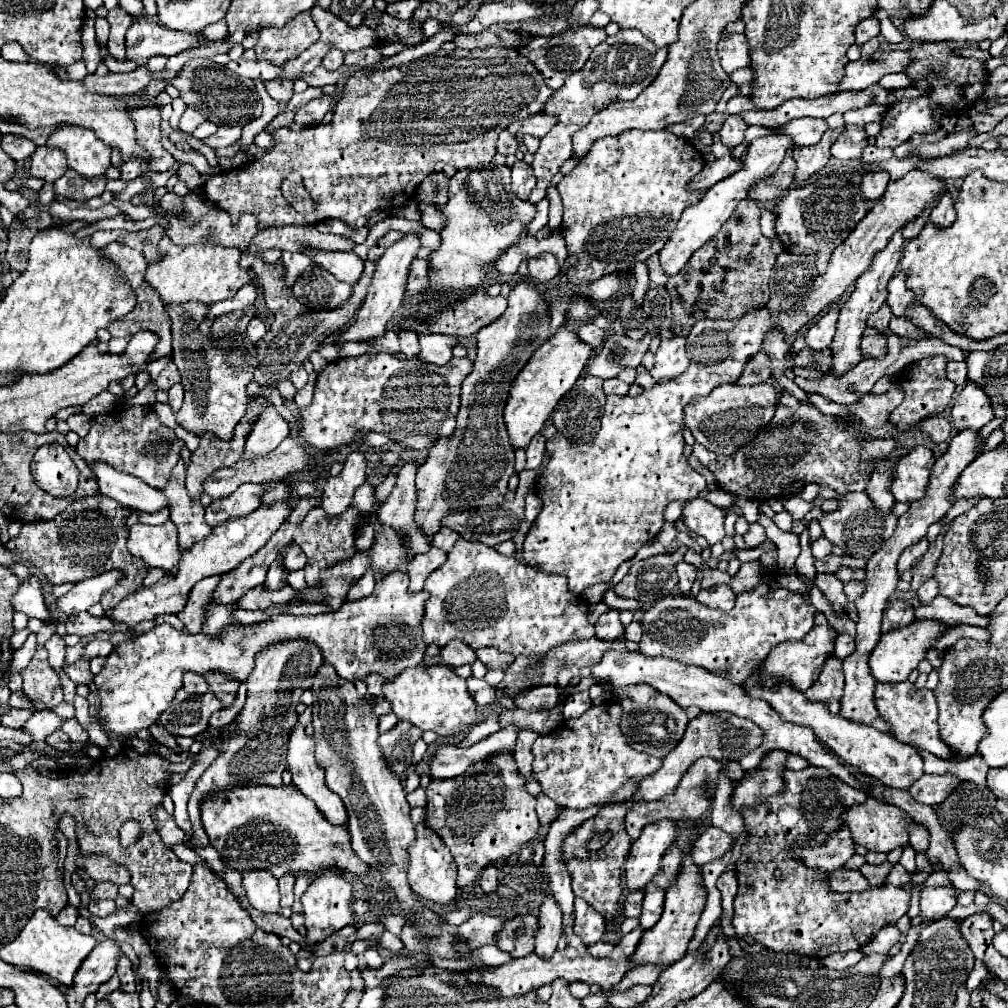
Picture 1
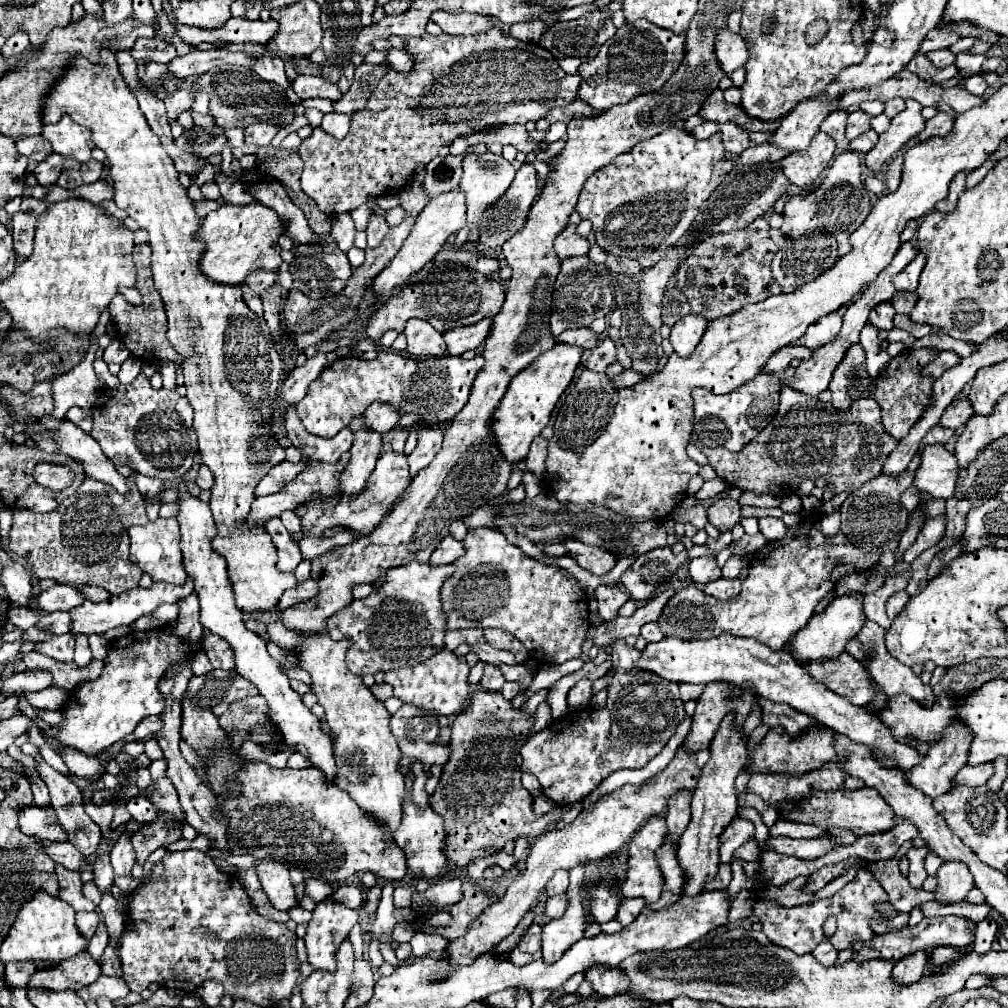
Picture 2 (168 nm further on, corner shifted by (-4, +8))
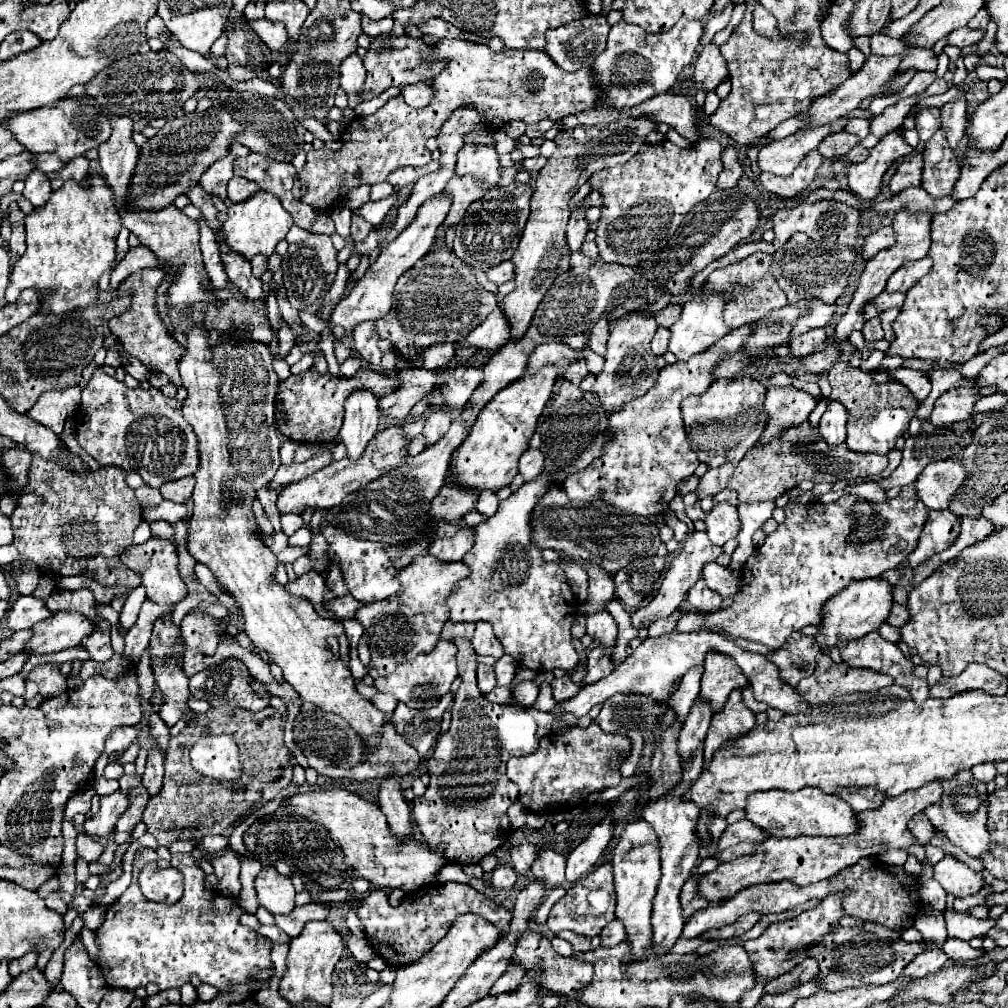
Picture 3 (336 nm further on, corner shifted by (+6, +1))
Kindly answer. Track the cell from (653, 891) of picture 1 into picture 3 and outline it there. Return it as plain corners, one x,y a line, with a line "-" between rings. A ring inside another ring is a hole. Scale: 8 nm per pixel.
700,747
700,751
696,751
696,755
692,755
692,761
682,769
680,785
668,793
672,797
660,797
654,803
648,803
640,813
640,817
652,825
652,829
656,831
658,841
660,841
662,879
658,885
658,893
654,897
654,911
652,911
654,937
652,937
652,941
662,949
670,949
680,937
680,927
684,925
682,905
680,905
680,889
692,875
692,869
696,867
696,861
698,861
696,851
692,851
692,831
696,831
696,815
700,813
700,809
694,801
686,799
684,793
686,793
686,789
690,789
694,785
694,781
702,773
704,761
700,759
700,755
702,755
702,747

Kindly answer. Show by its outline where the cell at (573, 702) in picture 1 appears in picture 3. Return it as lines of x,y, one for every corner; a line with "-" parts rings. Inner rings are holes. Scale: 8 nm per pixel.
560,677
560,679
554,679
552,683
550,683
552,691
554,691
554,699
560,703
560,701
566,701
566,699
572,699
578,691
580,691
580,687
576,685
576,683
572,683
572,679
570,677

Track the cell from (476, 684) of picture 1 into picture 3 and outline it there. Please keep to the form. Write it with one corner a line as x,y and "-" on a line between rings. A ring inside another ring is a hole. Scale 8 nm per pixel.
478,665
478,687
484,693
490,693
496,687
496,675
494,675
492,667

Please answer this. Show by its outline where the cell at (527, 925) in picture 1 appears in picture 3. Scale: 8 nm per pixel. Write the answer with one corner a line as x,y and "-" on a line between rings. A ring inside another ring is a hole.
510,963
510,965
508,965
508,969
504,971
504,975
502,975
494,985
492,985
490,995
500,995
500,993
514,991
514,989
520,985
520,981
522,981
524,973
526,973
526,971
524,971
518,963

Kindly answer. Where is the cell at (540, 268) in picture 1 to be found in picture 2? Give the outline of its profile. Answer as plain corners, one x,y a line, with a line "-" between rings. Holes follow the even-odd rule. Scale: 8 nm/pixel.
570,224
556,240
554,248
558,252
560,260
572,258
572,256
586,256
590,250
590,242
576,232
576,224

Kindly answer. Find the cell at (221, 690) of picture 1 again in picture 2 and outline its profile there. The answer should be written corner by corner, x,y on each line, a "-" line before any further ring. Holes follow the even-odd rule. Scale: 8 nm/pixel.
204,630
202,644
206,644
206,656
208,656
208,660
212,662
214,668
234,670
234,654
232,654
230,644
226,644
226,640

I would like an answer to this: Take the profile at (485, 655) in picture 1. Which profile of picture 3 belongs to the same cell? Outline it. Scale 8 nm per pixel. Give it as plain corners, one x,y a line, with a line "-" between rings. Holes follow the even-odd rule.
482,621
476,623
472,645
474,645
474,651
478,655
492,655
494,659
500,659
504,655
504,647
496,639
496,635
492,633
492,627
488,623
482,623

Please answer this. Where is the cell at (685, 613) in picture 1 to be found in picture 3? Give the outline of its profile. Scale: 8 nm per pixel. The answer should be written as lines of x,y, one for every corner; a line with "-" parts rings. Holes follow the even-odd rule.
908,485
902,489
902,493
894,499
888,499
884,503
872,503
874,511
886,521
886,527
880,531
876,539
864,539
864,543
848,543
850,531
852,531
852,503
860,501
856,495
844,495
838,501
824,505
824,503
808,503
808,505
794,505
788,501
784,507
786,519
778,525
774,533
770,533
760,547
754,549
754,553
748,557
746,565
742,567
742,589
736,593
736,601
718,611
702,613
702,611
682,611
674,631
688,633
688,631
712,631
720,629
730,637
756,641
772,651
780,649
784,639
790,637
794,631
800,631
806,625
820,623
820,607
838,591
848,587
854,581
864,581
872,577
880,577
886,569
894,569
898,563
906,559
906,555
916,547
920,531
928,519
928,509
924,503
920,503
914,485

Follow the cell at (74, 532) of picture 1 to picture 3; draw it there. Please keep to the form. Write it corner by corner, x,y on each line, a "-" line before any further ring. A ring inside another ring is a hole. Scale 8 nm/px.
34,455
28,479
40,481
26,485
10,517
20,559
32,561
48,577
92,573
102,587
134,589
140,585
140,577
118,559
120,551
132,545
134,529
142,521
142,507
134,497
134,489
126,483
126,471
102,467
82,477

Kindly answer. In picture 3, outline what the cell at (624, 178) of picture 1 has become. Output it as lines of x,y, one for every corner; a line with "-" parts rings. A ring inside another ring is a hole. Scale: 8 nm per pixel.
704,139
700,143
692,143
690,147
678,147
670,141
650,145
646,143
644,149
640,149
628,163
616,165
612,169
598,171
588,179
592,189
596,189
602,195
602,207
600,207
600,219
596,227
596,245
600,251
602,261
606,263
620,263
620,265
640,265
648,261
656,251
664,249
668,239
674,235
674,231
680,227
684,215
700,201
708,199
710,193
716,187
718,175
722,171
720,161
722,145
714,139

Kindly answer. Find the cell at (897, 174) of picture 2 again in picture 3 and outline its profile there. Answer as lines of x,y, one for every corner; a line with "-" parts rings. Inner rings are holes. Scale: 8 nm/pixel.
914,153
912,157
906,157
898,165
896,173
890,179
892,195
900,193
902,189
908,189
910,185
914,185
914,187
922,185
922,155
920,153

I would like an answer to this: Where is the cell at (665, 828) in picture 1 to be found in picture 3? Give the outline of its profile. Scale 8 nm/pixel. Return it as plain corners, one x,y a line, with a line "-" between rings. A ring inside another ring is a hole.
630,821
624,831
618,837
618,843
612,851
612,867
614,867
614,889
616,889
616,917
624,923
626,935
632,935
628,939
632,943
632,957
622,959
622,963
628,961
640,961
646,959
648,953
644,951
646,945
652,939
652,899
656,895
656,887
660,881
660,855
656,847
656,833
652,827
648,827
646,821

